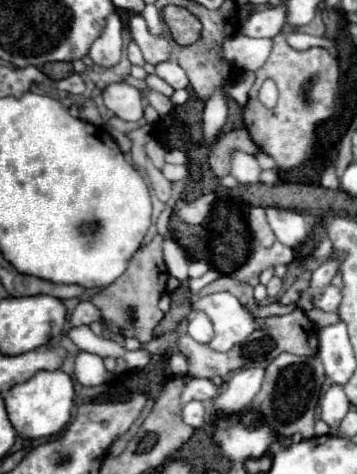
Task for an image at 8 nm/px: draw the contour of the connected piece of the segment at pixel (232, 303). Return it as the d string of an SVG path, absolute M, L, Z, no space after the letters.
M217 292L209 296L199 296L193 300L193 308L209 316L215 326L215 338L209 348L227 352L241 340L245 340L257 326L255 316L247 312L239 300L229 292Z

